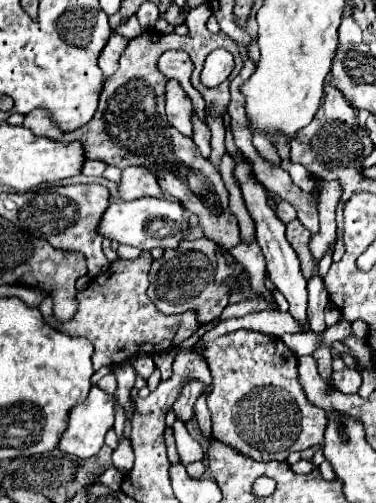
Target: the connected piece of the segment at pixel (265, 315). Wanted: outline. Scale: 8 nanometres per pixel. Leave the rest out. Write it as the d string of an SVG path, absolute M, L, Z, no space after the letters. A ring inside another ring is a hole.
M264 309L260 313L250 313L238 319L228 319L218 323L216 327L212 327L208 333L204 333L198 343L204 343L204 339L218 339L220 335L226 335L230 331L236 329L250 329L250 331L260 331L266 335L274 335L274 337L282 337L284 333L300 333L298 323L292 319L290 313L282 313L282 311L270 311Z

